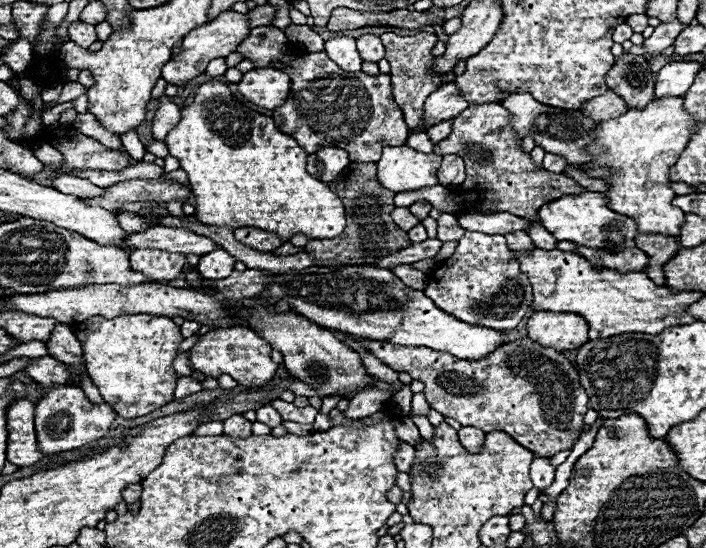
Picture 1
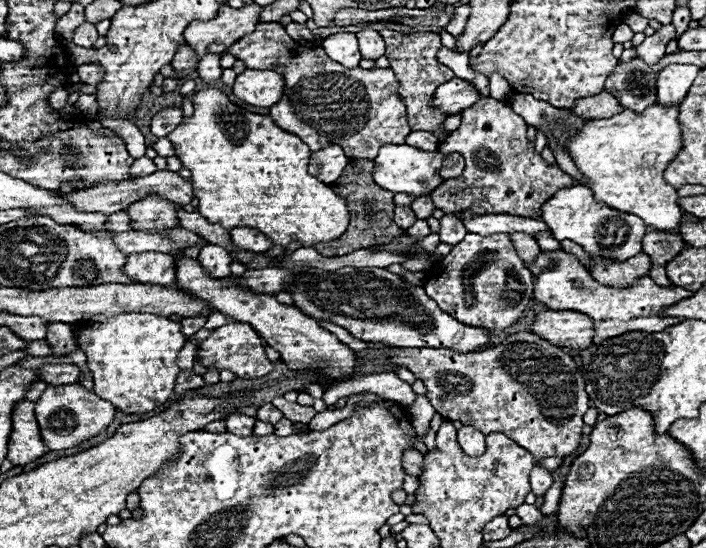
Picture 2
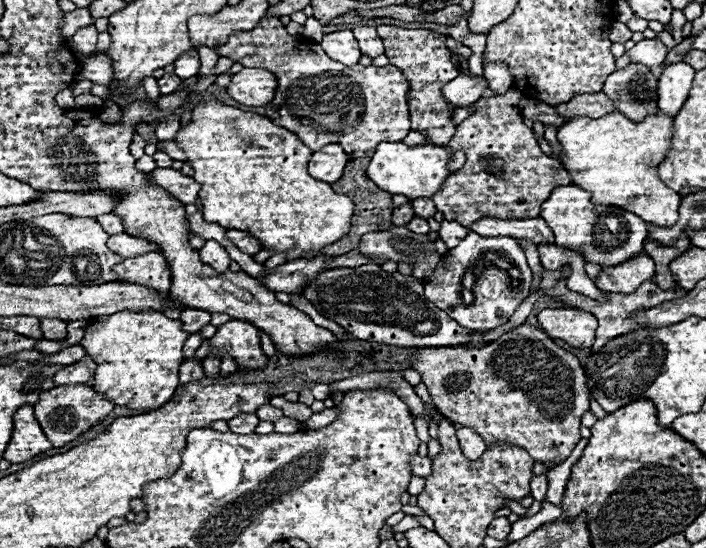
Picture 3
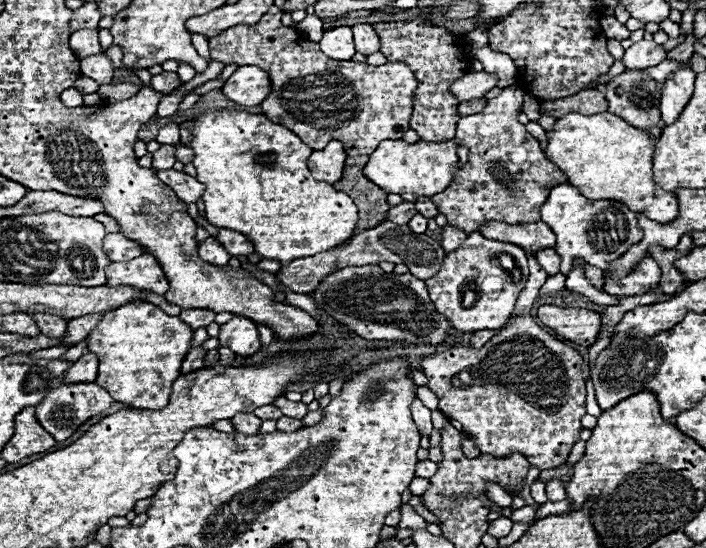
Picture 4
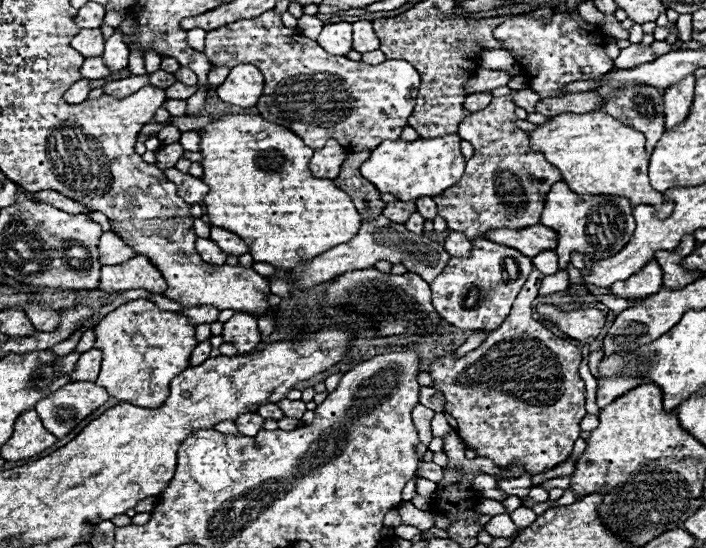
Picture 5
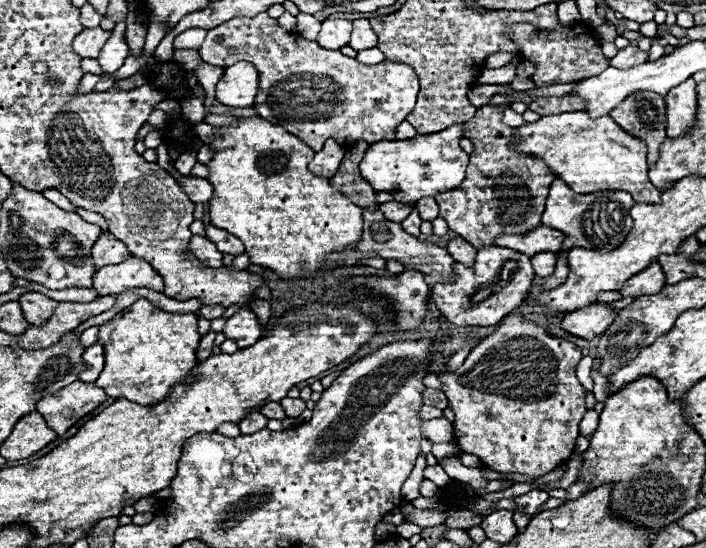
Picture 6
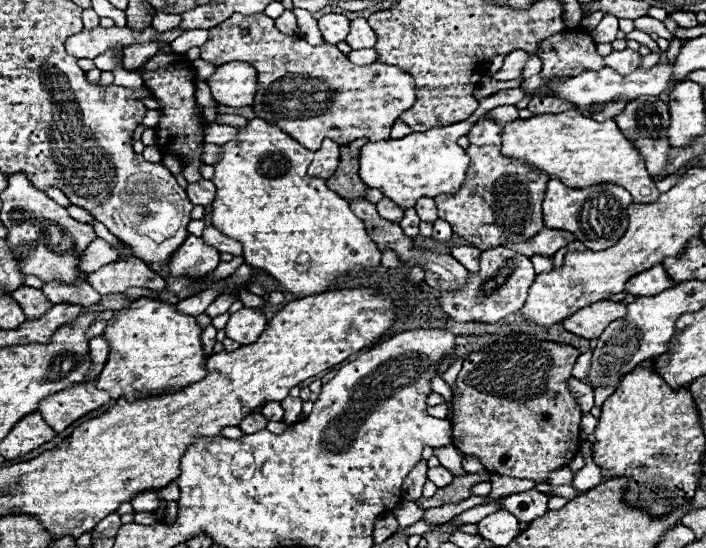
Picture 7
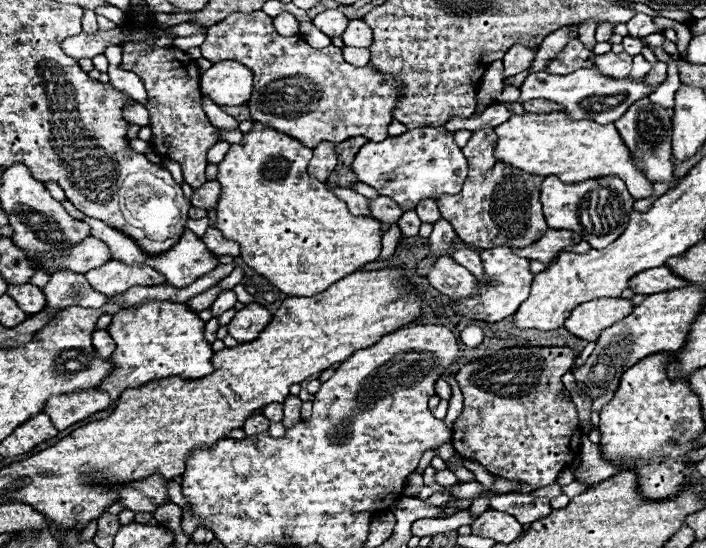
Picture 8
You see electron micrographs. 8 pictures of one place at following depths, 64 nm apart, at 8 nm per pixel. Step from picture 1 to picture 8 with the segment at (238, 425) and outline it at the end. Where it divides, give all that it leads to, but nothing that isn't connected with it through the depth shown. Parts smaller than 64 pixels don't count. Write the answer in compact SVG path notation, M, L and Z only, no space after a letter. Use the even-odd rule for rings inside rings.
M256 414L256 416L250 416L250 420L246 420L246 424L242 426L242 430L248 436L254 436L254 434L266 432L268 426L270 426L270 420L266 420L266 416L262 416L262 414Z

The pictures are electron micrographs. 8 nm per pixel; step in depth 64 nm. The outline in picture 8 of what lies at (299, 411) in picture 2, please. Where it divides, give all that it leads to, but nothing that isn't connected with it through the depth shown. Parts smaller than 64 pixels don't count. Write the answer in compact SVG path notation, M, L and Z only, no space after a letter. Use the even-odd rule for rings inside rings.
M288 396L284 400L284 420L282 420L282 424L286 428L292 428L294 424L300 422L300 404L302 404L302 400L298 396Z

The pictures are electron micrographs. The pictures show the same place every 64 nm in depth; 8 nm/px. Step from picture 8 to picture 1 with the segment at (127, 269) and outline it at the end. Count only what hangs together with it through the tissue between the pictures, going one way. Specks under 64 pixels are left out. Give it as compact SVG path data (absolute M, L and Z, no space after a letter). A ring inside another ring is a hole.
M134 250L130 254L130 268L144 274L150 282L170 282L176 280L186 266L184 254L170 254L160 250Z

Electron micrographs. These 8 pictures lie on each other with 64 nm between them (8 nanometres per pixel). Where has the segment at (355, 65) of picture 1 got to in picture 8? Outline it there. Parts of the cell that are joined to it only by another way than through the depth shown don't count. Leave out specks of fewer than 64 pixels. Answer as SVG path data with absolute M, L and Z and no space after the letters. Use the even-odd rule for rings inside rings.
M328 8L328 10L320 12L312 22L314 22L314 26L316 26L318 30L322 30L326 36L334 38L334 36L342 36L342 32L344 32L344 28L346 28L346 24L348 24L348 18L346 18L340 10Z

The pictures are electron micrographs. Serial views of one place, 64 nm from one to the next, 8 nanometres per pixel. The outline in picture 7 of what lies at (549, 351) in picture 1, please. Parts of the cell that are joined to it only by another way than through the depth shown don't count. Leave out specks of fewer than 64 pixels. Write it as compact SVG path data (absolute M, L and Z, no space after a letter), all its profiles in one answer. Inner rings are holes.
M506 338L488 350L472 352L456 378L458 402L452 418L454 446L462 454L476 456L492 474L548 484L550 472L566 466L576 456L582 440L582 412L566 386L566 378L570 378L578 356L580 352L572 346L534 338Z

